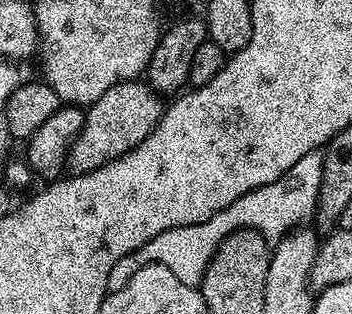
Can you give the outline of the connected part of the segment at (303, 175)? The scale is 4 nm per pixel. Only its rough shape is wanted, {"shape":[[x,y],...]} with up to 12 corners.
{"shape":[[323,152],[213,218],[157,234],[109,270],[121,290],[146,264],[199,288],[239,228],[282,238],[317,206]]}

